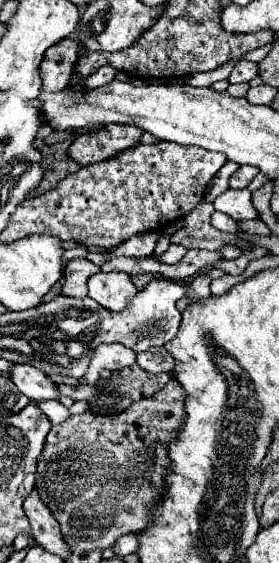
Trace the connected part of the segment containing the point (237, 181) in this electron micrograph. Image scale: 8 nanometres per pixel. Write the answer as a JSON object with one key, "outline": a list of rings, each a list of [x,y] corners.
{"outline":[[[242,165],[242,167],[230,177],[230,187],[232,187],[232,189],[244,189],[244,187],[248,187],[248,183],[254,179],[256,173],[258,173],[256,167]]]}

